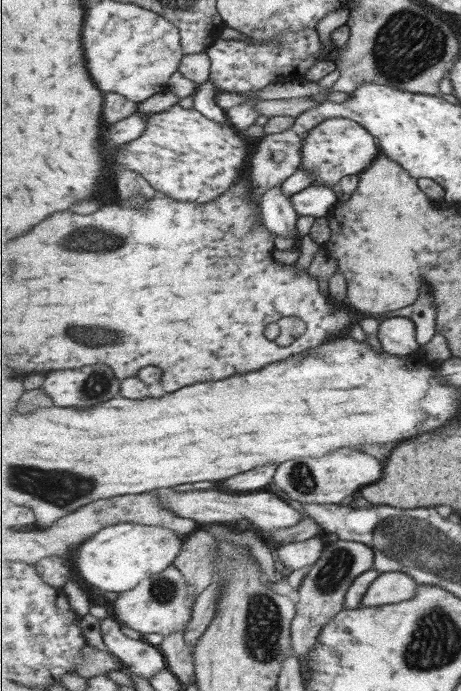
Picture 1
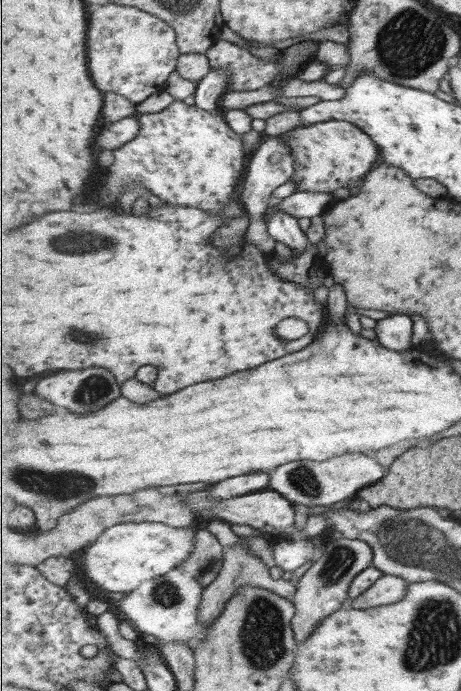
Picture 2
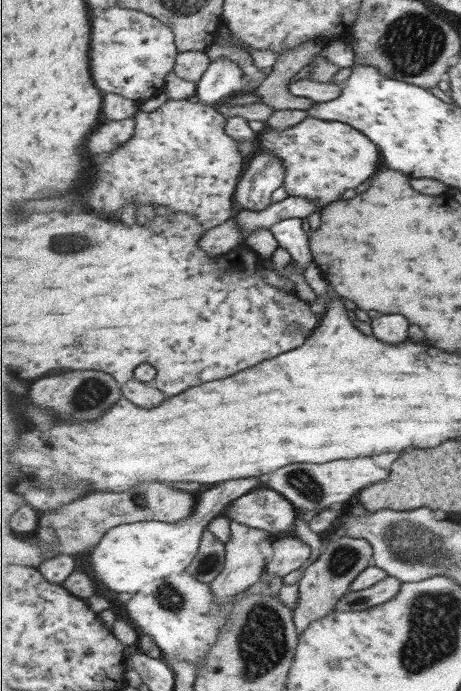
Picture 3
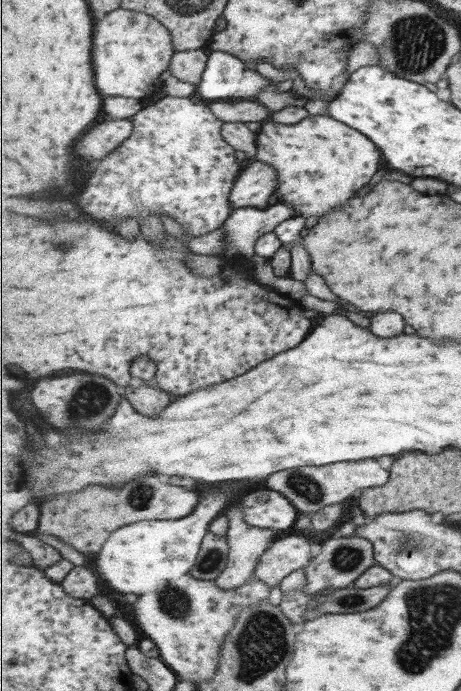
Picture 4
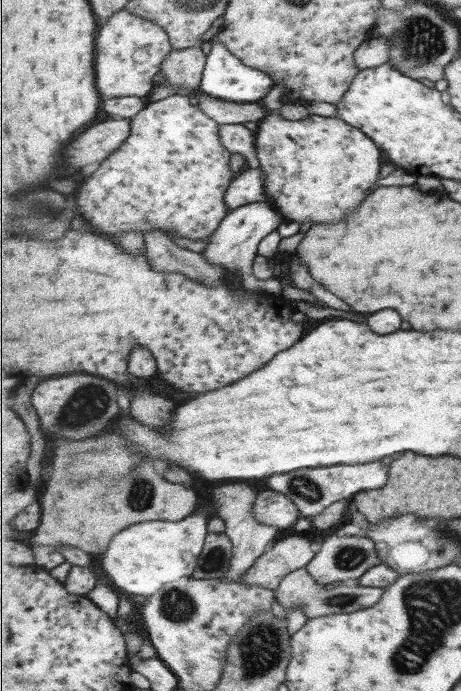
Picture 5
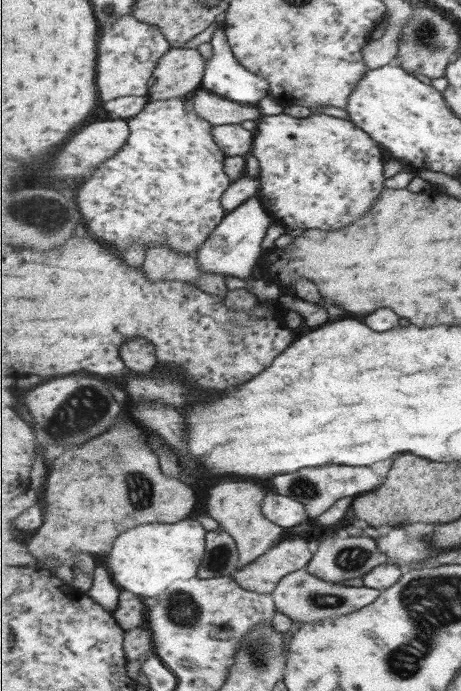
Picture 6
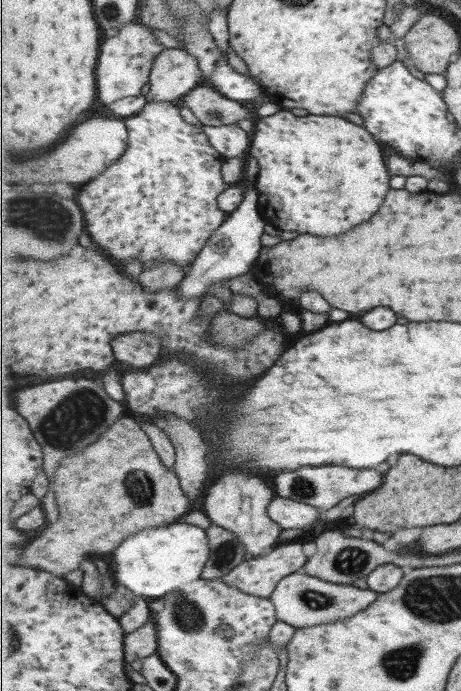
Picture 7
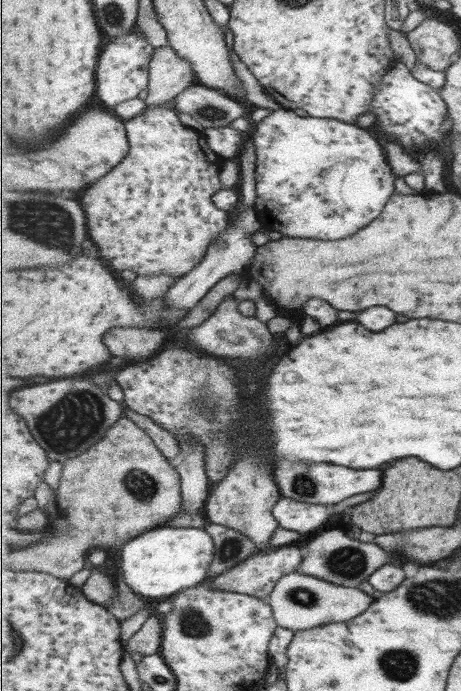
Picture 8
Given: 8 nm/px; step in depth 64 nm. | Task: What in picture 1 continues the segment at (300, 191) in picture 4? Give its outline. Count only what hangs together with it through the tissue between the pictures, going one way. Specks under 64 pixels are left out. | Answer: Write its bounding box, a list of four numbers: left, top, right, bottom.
[302,117,381,188]

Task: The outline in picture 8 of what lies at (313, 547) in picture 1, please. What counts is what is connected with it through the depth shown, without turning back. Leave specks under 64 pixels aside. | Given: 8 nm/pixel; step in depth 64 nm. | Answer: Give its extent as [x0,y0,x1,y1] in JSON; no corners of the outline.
[211,545,304,599]

